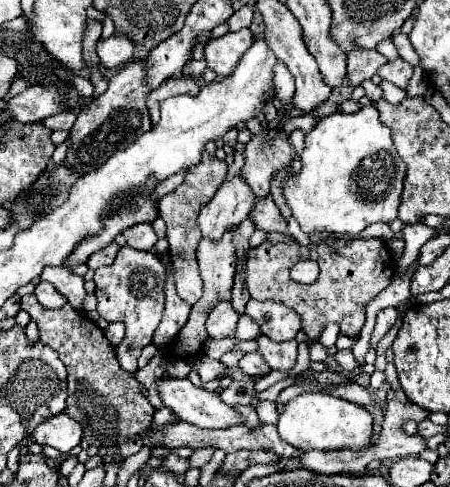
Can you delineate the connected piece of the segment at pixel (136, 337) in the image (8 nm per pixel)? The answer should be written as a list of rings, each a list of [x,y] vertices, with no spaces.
[[[122,247],[112,265],[102,267],[94,273],[98,313],[106,321],[122,321],[126,325],[126,335],[116,347],[116,357],[126,371],[136,371],[136,361],[146,345],[152,343],[152,335],[162,319],[164,311],[164,263],[152,251],[138,251],[132,247]]]

